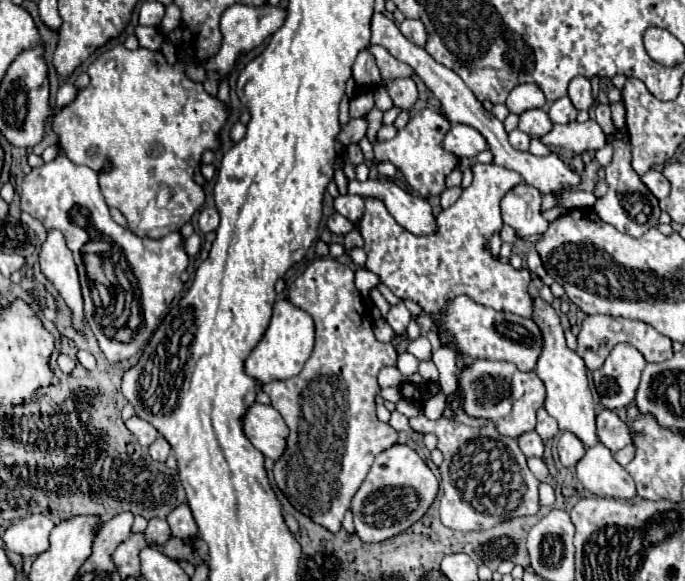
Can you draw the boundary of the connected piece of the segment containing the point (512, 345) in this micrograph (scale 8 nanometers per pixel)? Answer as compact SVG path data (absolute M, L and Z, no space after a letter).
M464 295L450 301L448 311L444 313L444 321L438 325L438 329L448 331L456 339L460 351L466 353L470 359L510 361L520 371L532 371L542 349L542 333L532 319L522 319L514 313L478 305Z

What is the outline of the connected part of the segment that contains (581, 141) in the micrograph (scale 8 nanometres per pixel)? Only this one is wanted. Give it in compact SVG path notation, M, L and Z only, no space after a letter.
M592 119L586 123L572 121L568 125L554 125L554 129L542 137L542 141L562 159L570 159L584 151L598 151L606 145L606 135Z

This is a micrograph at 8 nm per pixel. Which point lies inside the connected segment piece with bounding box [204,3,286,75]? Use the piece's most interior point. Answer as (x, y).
(244, 28)

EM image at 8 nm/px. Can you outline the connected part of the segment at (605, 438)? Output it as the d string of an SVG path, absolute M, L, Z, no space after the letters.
M604 409L598 417L596 417L596 427L598 427L598 437L602 443L606 443L610 447L610 451L618 451L620 447L624 447L626 443L630 443L630 433L626 433L626 423L614 413Z

